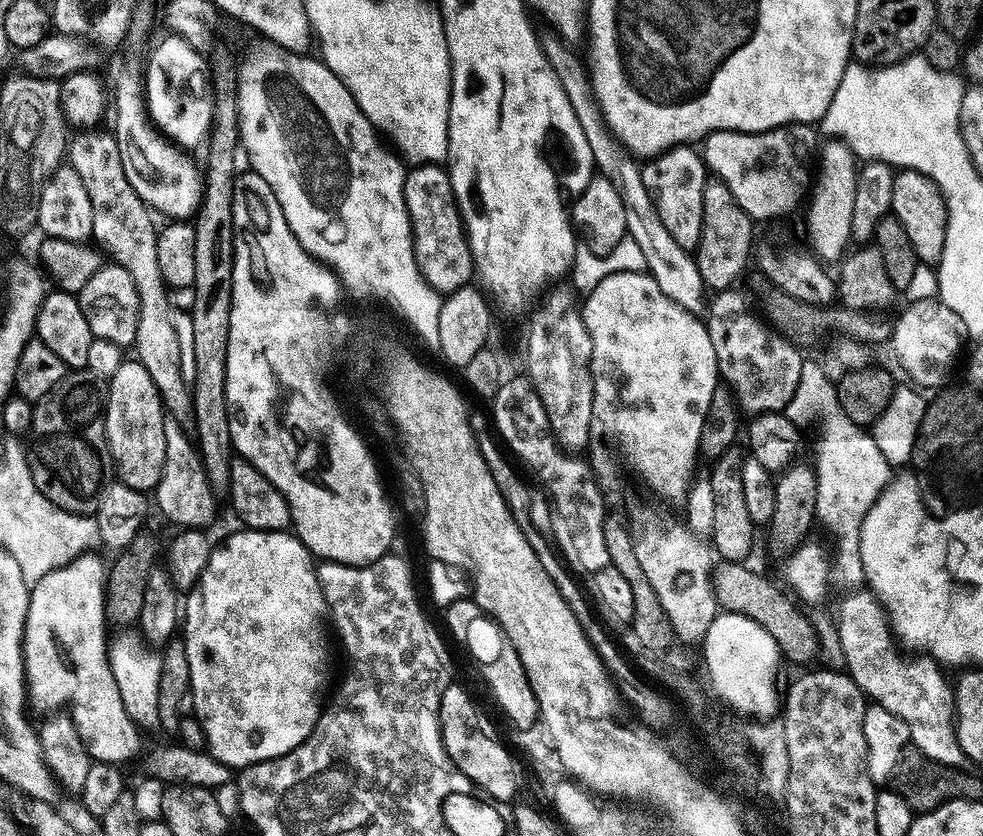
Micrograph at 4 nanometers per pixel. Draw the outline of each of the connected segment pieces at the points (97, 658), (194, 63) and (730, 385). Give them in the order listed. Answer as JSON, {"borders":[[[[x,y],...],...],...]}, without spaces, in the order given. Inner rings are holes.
{"borders":[[[[85,554],[66,566],[46,574],[31,585],[29,610],[26,614],[23,639],[24,678],[27,703],[47,708],[47,713],[66,709],[85,746],[101,764],[123,765],[124,756],[139,753],[141,729],[132,723],[130,714],[122,706],[122,694],[116,692],[114,674],[108,668],[109,637],[100,629],[102,624],[102,568],[96,554]]],[[[179,35],[166,36],[148,64],[146,60],[148,115],[178,142],[181,149],[192,150],[196,140],[203,141],[212,127],[212,81],[206,75],[205,57],[194,46]]],[[[736,291],[715,293],[706,308],[719,379],[731,392],[741,413],[783,412],[798,387],[805,357],[799,347],[769,327],[760,316],[756,317],[747,298]]]]}

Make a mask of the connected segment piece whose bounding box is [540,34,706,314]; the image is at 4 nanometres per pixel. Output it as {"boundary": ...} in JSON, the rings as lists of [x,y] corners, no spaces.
{"boundary":[[[555,34],[541,35],[540,45],[554,74],[558,74],[558,82],[562,82],[562,90],[566,90],[566,98],[570,98],[570,106],[574,106],[574,114],[582,126],[582,134],[586,134],[586,142],[590,142],[590,154],[595,171],[604,176],[610,182],[610,186],[614,186],[614,190],[618,190],[622,206],[626,206],[628,235],[634,238],[634,242],[638,242],[642,254],[646,254],[647,271],[658,282],[658,286],[662,286],[662,294],[678,302],[678,306],[682,306],[688,312],[703,313],[706,308],[706,296],[704,300],[706,289],[698,274],[696,261],[690,255],[689,249],[678,246],[678,242],[670,238],[666,226],[662,226],[662,218],[658,218],[658,210],[642,182],[641,165],[637,157],[609,132],[604,123],[604,116],[596,104],[596,96],[592,93],[592,80],[581,57],[579,60],[572,53],[575,51]]]}

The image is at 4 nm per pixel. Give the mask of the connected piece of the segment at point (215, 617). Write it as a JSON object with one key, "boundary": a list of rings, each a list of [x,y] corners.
{"boundary":[[[288,530],[283,532],[239,531],[233,536],[226,537],[224,544],[217,543],[213,547],[210,562],[206,562],[206,570],[202,570],[200,575],[198,590],[187,593],[186,619],[182,624],[182,637],[186,646],[186,658],[189,659],[190,666],[191,711],[201,723],[202,730],[205,731],[206,750],[215,760],[233,770],[243,770],[252,764],[273,760],[290,750],[294,750],[302,742],[306,742],[306,738],[315,730],[316,724],[320,720],[322,711],[320,695],[323,694],[324,687],[328,684],[328,640],[324,637],[326,605],[320,583],[316,577],[312,553],[305,548],[304,543],[296,535]]]}

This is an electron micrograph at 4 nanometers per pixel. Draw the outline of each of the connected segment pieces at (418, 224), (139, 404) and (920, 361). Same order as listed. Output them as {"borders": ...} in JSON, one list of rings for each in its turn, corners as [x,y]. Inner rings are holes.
{"borders":[[[[439,164],[409,167],[404,177],[404,201],[412,223],[412,249],[422,278],[441,294],[469,287],[474,280],[472,251],[456,204],[449,169]]],[[[126,358],[120,363],[118,370],[114,370],[114,374],[108,380],[108,402],[104,417],[115,479],[139,492],[151,493],[162,478],[162,466],[166,462],[166,430],[164,429],[166,413],[164,404],[160,400],[160,391],[154,386],[154,378],[150,378],[146,366],[142,366],[139,360]]],[[[937,297],[911,302],[906,308],[898,320],[893,321],[890,347],[899,366],[915,387],[939,389],[949,381],[947,378],[954,368],[956,356],[966,341],[965,323]]]]}

